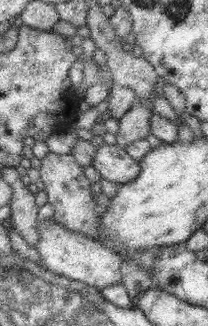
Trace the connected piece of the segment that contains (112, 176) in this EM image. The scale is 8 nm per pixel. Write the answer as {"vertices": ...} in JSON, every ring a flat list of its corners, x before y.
{"vertices":[[104,144,96,148,91,165,97,169,103,179,117,185,135,180,141,171,139,162,118,144]]}

